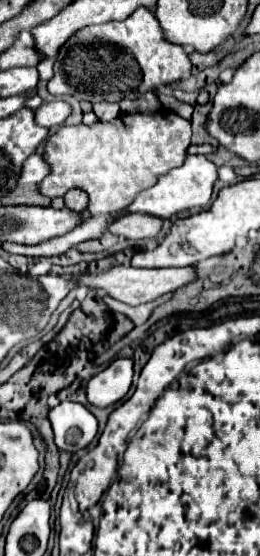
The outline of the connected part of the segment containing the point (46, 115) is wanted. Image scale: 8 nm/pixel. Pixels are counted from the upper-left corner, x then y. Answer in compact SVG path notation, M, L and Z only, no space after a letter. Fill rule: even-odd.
M51 101L51 103L41 103L39 109L35 109L35 123L41 127L55 127L63 125L67 115L71 113L71 107L65 101Z

